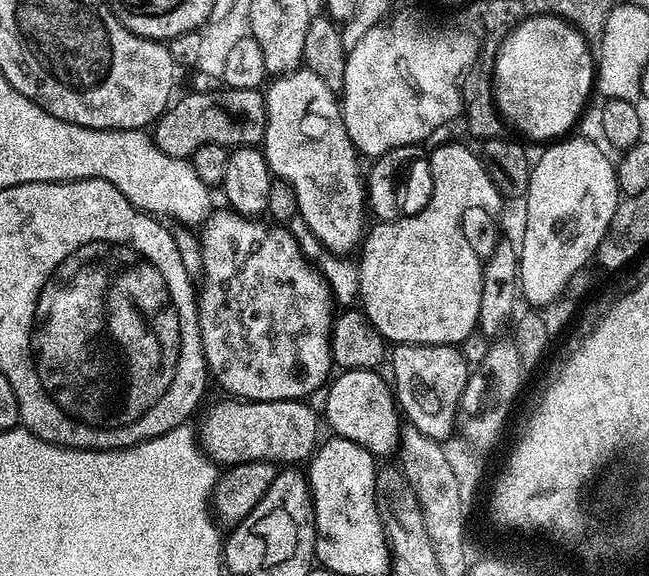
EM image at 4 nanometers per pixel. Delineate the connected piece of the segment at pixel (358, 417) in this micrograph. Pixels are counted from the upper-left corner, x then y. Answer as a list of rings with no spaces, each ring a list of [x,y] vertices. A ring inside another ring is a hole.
[[[350,368],[341,371],[327,385],[326,393],[328,397],[324,400],[324,412],[322,408],[322,416],[333,429],[331,430],[335,435],[346,438],[350,442],[358,442],[358,446],[362,446],[366,451],[371,452],[377,458],[383,458],[397,451],[400,446],[400,430],[402,425],[402,412],[398,407],[396,397],[394,395],[394,388],[387,379],[380,377],[379,371],[371,368]]]

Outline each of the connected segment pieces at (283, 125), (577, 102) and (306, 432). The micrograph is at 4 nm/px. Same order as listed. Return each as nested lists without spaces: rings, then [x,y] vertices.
[[[301,66],[295,72],[285,72],[267,85],[264,92],[262,151],[273,177],[284,180],[294,190],[298,214],[306,226],[314,230],[314,238],[318,238],[318,242],[322,242],[322,246],[330,249],[335,256],[347,257],[355,253],[366,236],[366,184],[362,179],[362,168],[360,172],[362,160],[350,142],[350,134],[346,134],[346,122],[337,93],[309,68]]]
[[[556,16],[526,19],[501,42],[493,57],[492,102],[501,119],[532,140],[552,142],[564,135],[579,118],[595,83],[595,61],[588,41],[572,24]]]
[[[228,398],[225,401],[225,404],[210,409],[204,416],[204,425],[198,428],[201,448],[217,465],[235,466],[264,460],[277,466],[300,466],[315,453],[321,443],[322,420],[317,409],[315,412],[311,408],[311,403],[302,400],[245,402],[239,398]]]

